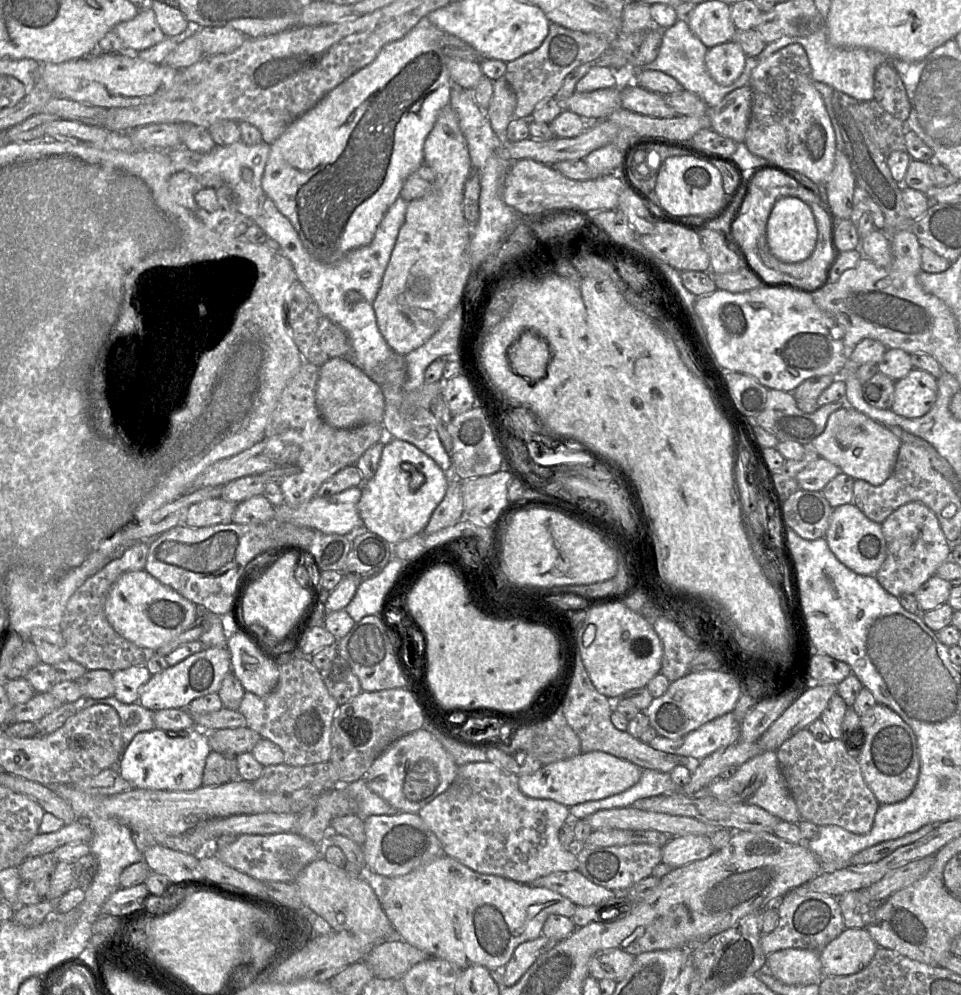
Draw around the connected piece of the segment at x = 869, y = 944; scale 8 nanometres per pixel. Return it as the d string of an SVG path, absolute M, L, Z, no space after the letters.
M845 928L819 952L824 977L852 975L863 970L878 947L865 928Z

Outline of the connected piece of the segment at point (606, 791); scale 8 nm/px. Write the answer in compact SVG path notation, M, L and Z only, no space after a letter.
M582 752L575 757L543 765L533 774L518 776L518 786L520 791L530 798L549 799L572 807L587 801L601 800L629 789L639 781L641 769L634 763L605 752Z

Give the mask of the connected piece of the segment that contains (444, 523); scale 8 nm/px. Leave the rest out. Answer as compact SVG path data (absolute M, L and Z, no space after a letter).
M450 478L443 500L433 511L430 520L423 530L428 536L441 529L455 525L464 517L464 504L461 492L461 481Z

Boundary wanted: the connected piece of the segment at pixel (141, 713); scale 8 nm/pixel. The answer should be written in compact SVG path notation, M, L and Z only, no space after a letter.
M114 696L103 699L83 698L77 702L81 702L80 710L91 707L92 702L93 706L96 704L104 704L115 709L120 718L123 738L122 751L126 750L136 734L150 731L155 728L153 719L154 712L144 708L139 703L124 704Z

